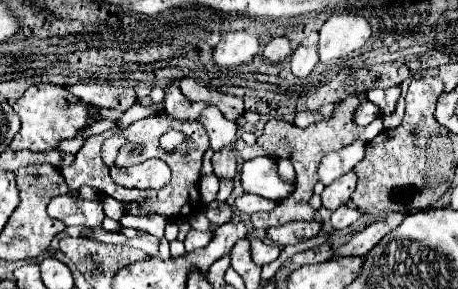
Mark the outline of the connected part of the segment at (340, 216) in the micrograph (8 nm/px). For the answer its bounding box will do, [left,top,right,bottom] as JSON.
[329,207,361,229]

